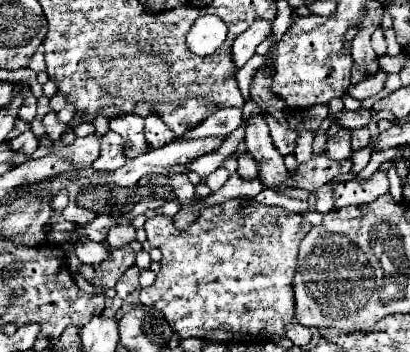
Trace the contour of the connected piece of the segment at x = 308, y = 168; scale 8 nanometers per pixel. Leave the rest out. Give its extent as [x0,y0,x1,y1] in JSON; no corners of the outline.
[289,155,353,193]

